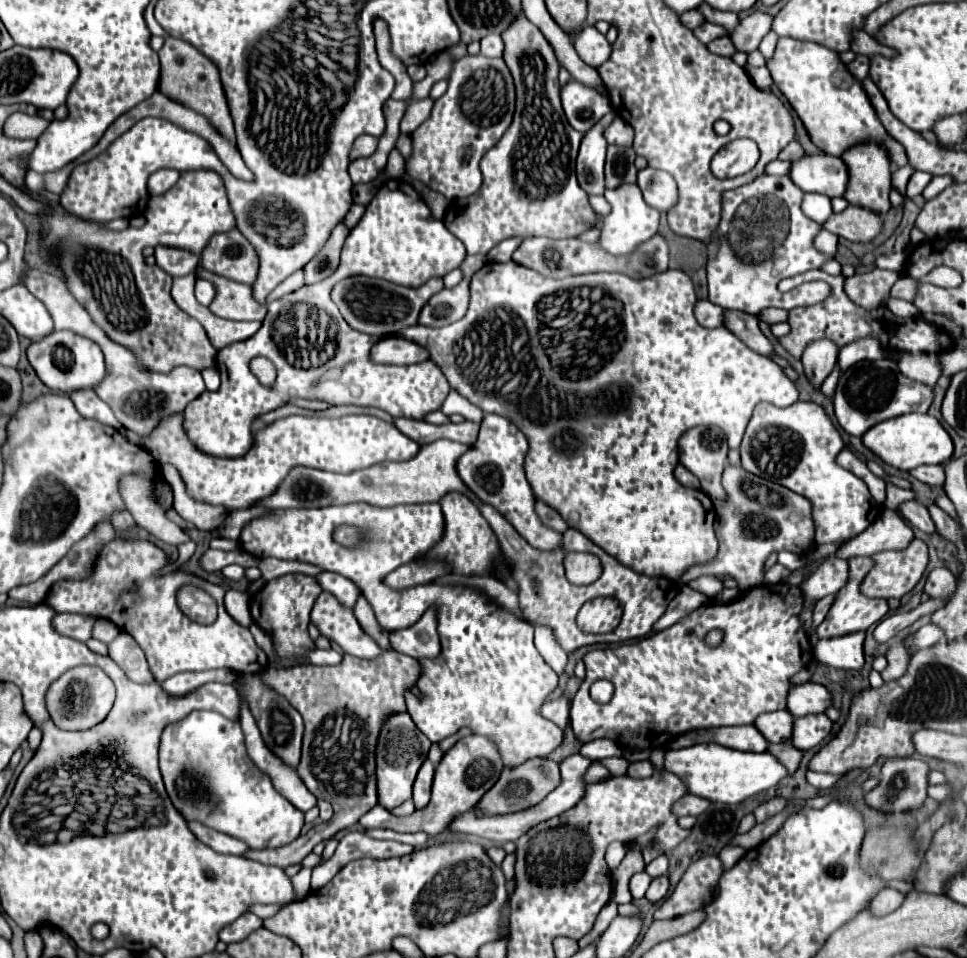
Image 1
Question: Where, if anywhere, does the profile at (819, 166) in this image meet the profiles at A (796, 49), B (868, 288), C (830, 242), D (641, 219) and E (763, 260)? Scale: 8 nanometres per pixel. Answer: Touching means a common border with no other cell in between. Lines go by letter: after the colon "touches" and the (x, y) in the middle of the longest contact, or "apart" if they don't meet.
A: touches (832, 155)
B: apart
C: apart
D: apart
E: touches (796, 184)

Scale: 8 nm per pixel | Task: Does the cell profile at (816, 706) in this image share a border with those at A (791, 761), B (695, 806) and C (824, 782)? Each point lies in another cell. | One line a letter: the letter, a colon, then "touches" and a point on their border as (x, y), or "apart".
A: apart
B: apart
C: apart

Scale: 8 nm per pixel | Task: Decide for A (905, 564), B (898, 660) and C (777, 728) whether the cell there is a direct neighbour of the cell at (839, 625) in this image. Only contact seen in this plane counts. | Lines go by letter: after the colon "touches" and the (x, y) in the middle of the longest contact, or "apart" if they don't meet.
A: touches (863, 581)
B: apart
C: apart

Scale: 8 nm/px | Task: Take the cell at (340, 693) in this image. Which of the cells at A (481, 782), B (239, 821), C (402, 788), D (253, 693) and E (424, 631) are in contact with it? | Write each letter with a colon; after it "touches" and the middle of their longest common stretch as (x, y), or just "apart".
A: touches (365, 813)
B: touches (278, 846)
C: touches (376, 750)
D: touches (294, 707)
E: touches (405, 654)

